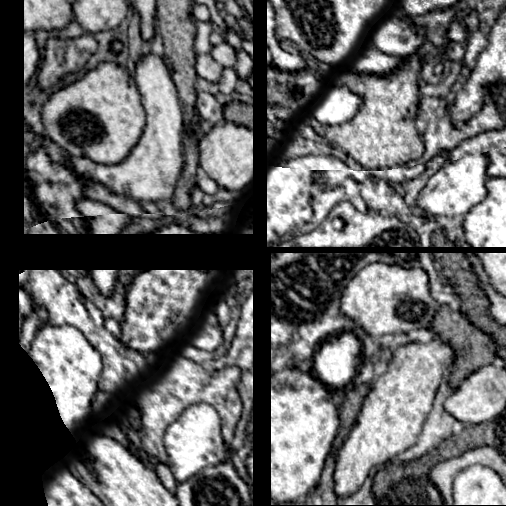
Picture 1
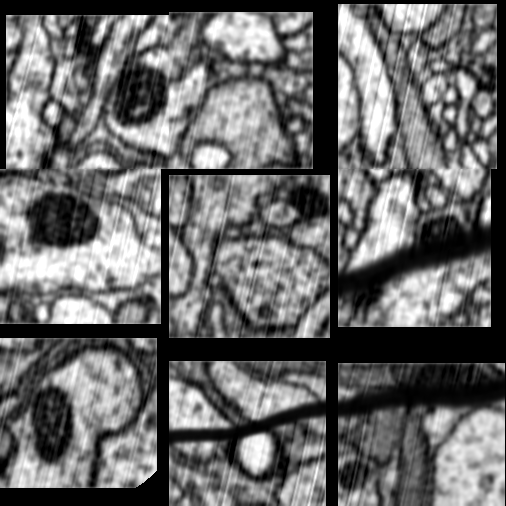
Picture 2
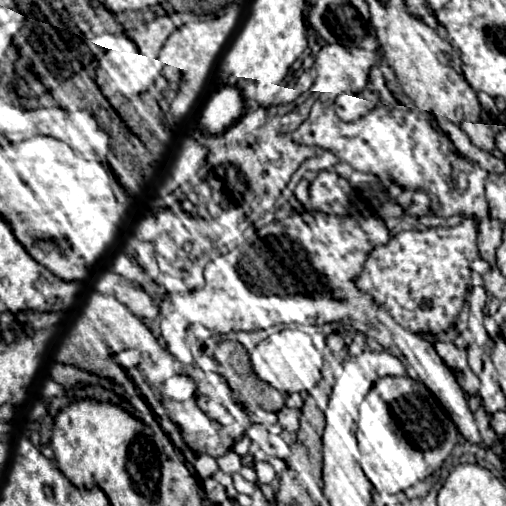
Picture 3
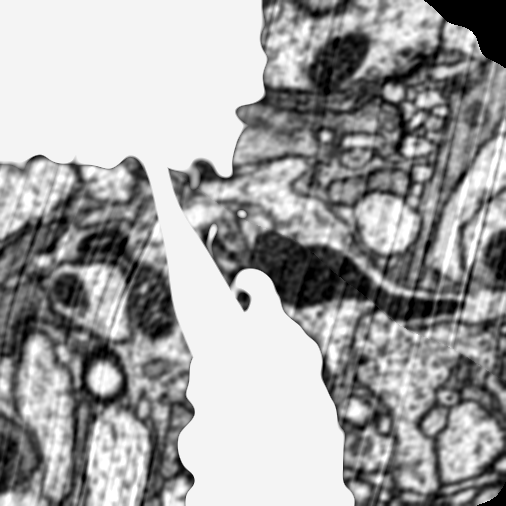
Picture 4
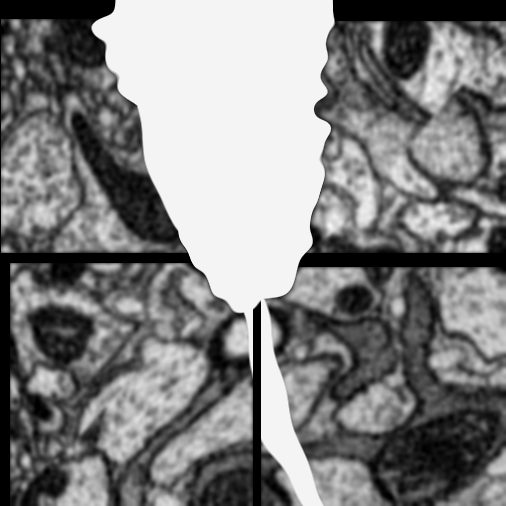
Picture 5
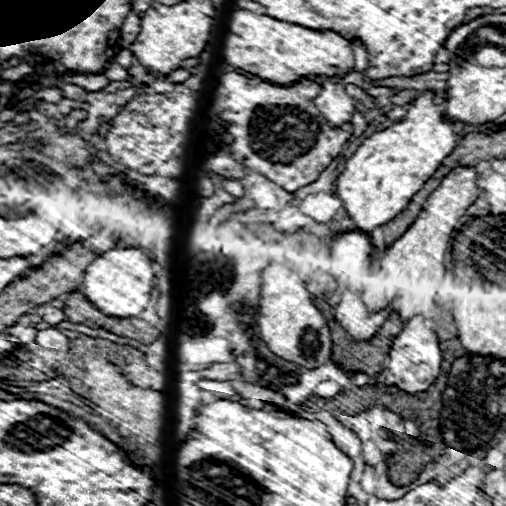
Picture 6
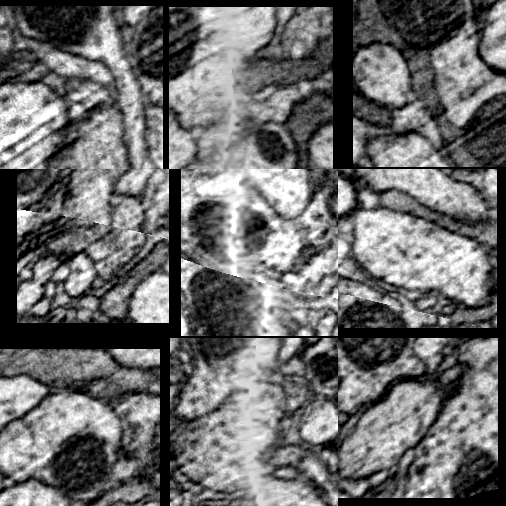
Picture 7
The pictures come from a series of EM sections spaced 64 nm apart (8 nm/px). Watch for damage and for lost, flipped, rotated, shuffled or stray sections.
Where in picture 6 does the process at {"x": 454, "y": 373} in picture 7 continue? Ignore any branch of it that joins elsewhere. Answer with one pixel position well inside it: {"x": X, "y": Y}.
{"x": 360, "y": 61}

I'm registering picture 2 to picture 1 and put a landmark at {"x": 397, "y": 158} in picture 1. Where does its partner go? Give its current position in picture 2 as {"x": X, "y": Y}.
{"x": 248, "y": 83}

